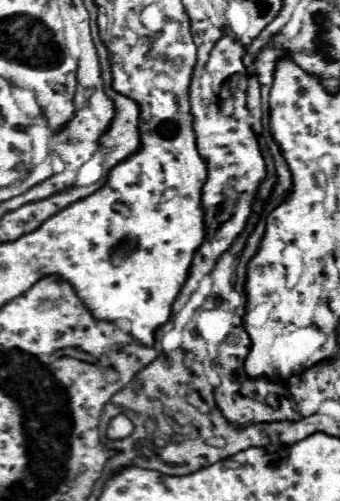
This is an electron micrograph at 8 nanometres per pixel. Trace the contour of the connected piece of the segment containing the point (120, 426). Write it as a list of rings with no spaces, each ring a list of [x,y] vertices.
[[[117,415],[117,417],[113,417],[113,421],[109,423],[109,429],[107,429],[107,437],[109,439],[113,439],[113,441],[117,441],[117,439],[125,439],[125,437],[129,437],[131,433],[133,433],[133,423],[125,417],[125,415]]]

